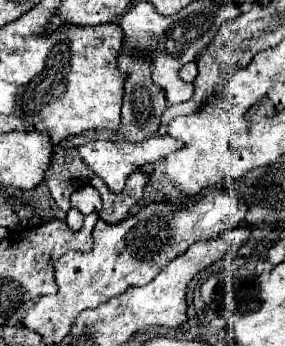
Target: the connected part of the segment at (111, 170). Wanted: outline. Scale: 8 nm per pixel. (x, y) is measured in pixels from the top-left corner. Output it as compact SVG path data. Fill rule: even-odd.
M151 135L149 139L141 141L141 143L125 143L125 141L89 141L81 147L77 147L79 151L79 157L83 159L83 163L113 191L113 193L119 193L123 191L123 185L127 181L127 177L141 169L143 165L147 163L155 163L159 159L165 158L170 153L178 151L183 148L184 143L177 140L171 135Z

